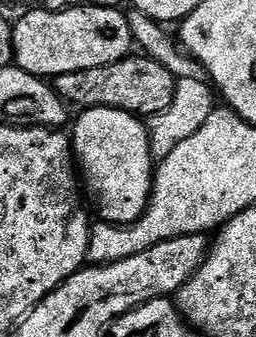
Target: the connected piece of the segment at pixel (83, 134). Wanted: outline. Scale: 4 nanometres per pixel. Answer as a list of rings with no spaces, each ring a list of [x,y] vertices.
[[[84,108],[73,131],[73,151],[81,169],[81,184],[95,199],[98,219],[112,226],[136,224],[151,200],[156,161],[151,155],[147,124],[140,117],[116,108]]]

